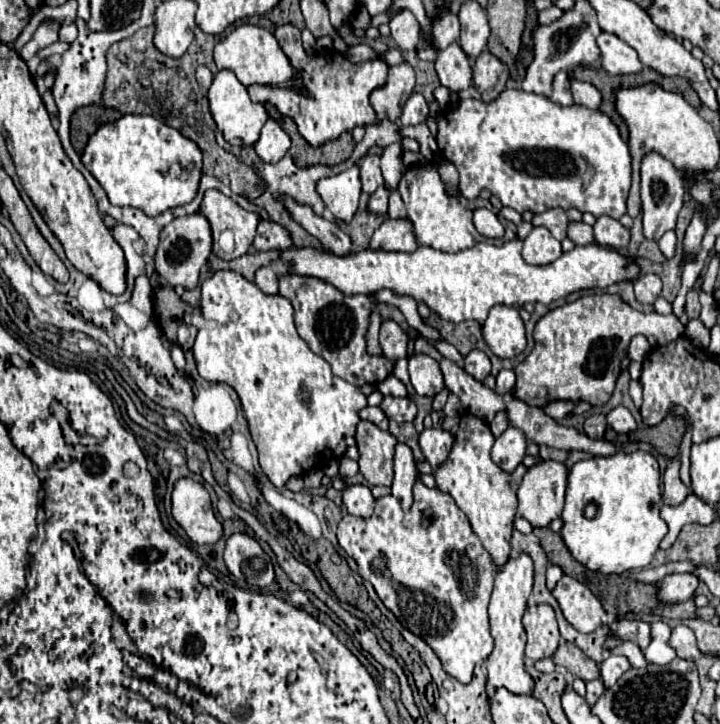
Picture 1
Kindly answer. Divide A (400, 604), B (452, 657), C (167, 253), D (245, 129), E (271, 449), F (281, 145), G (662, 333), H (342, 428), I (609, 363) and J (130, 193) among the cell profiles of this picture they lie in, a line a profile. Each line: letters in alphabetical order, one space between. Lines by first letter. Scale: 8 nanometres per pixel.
A B
C
D
E H
F
G I
J

